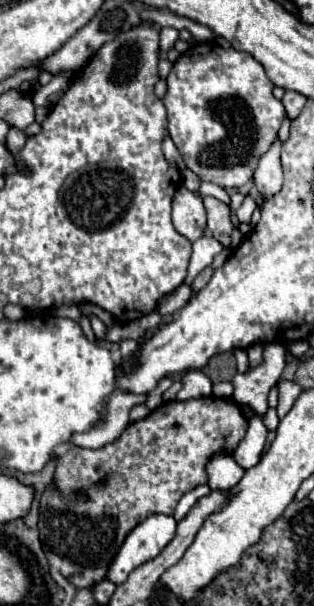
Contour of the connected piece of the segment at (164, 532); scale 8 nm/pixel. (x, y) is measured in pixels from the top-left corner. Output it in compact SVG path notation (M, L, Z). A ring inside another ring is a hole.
M150 515L146 521L136 525L126 537L120 553L114 557L108 579L116 585L124 583L126 577L146 561L152 561L160 551L174 539L176 519L170 515Z

